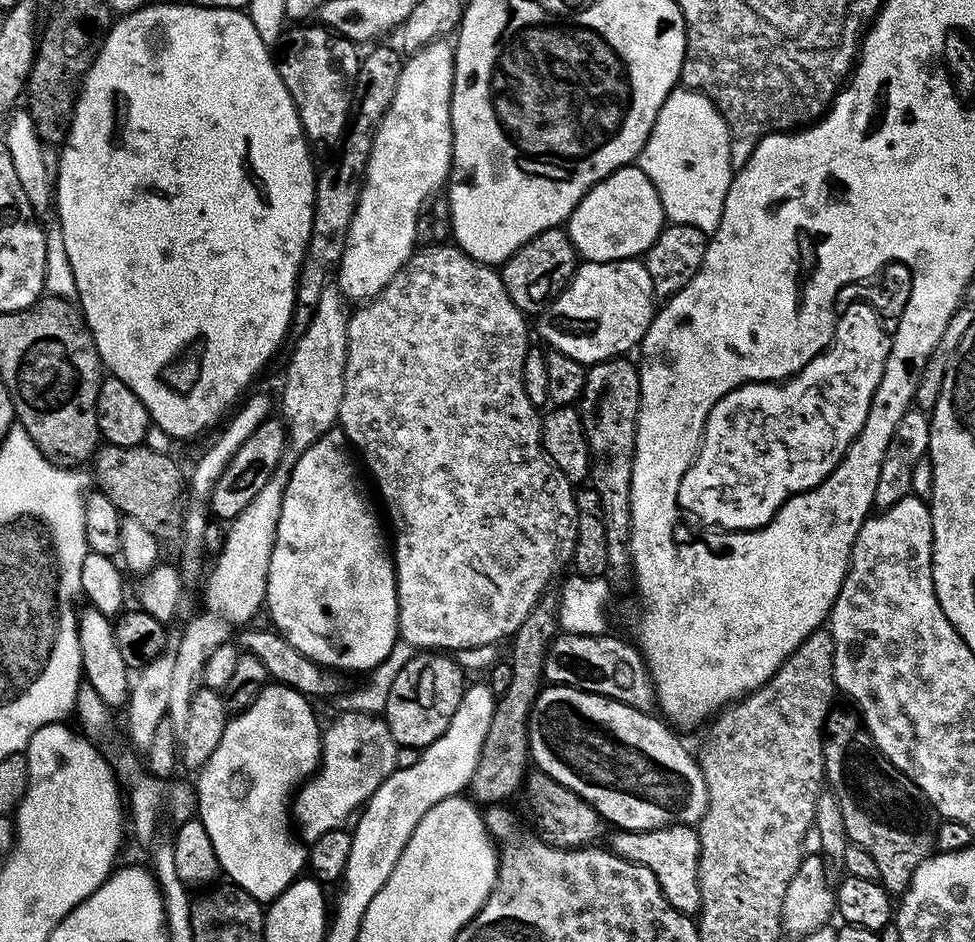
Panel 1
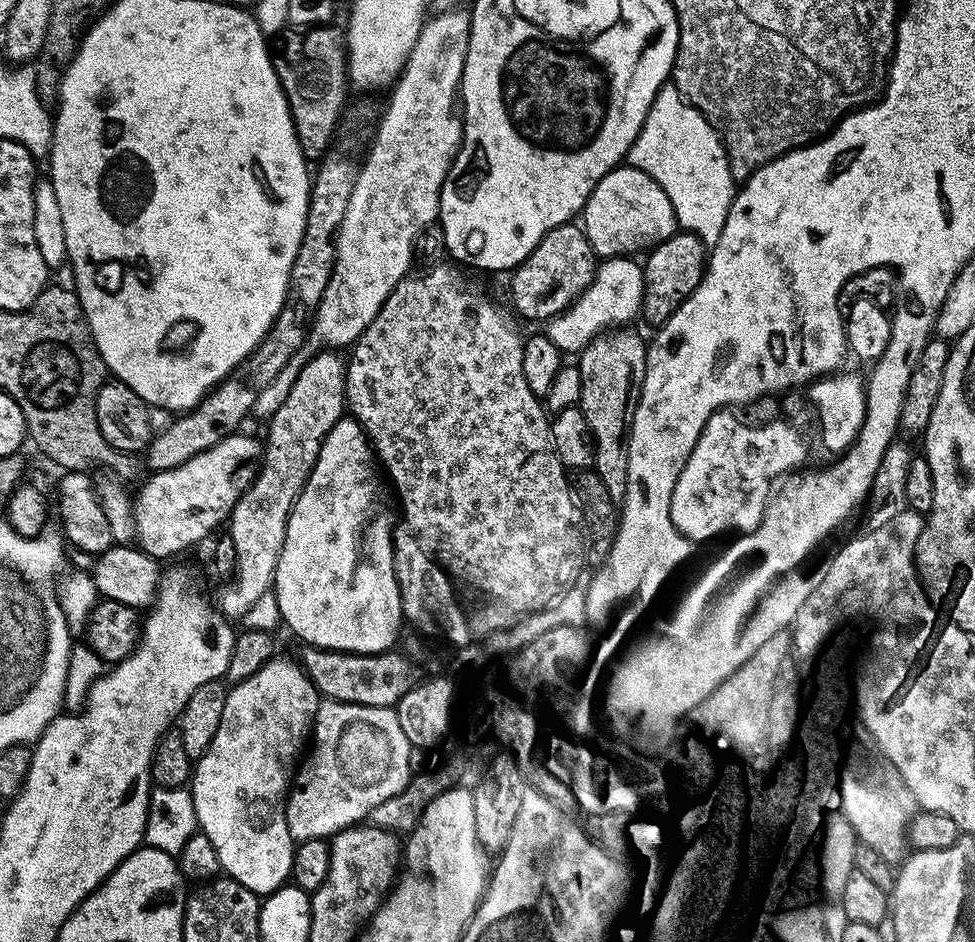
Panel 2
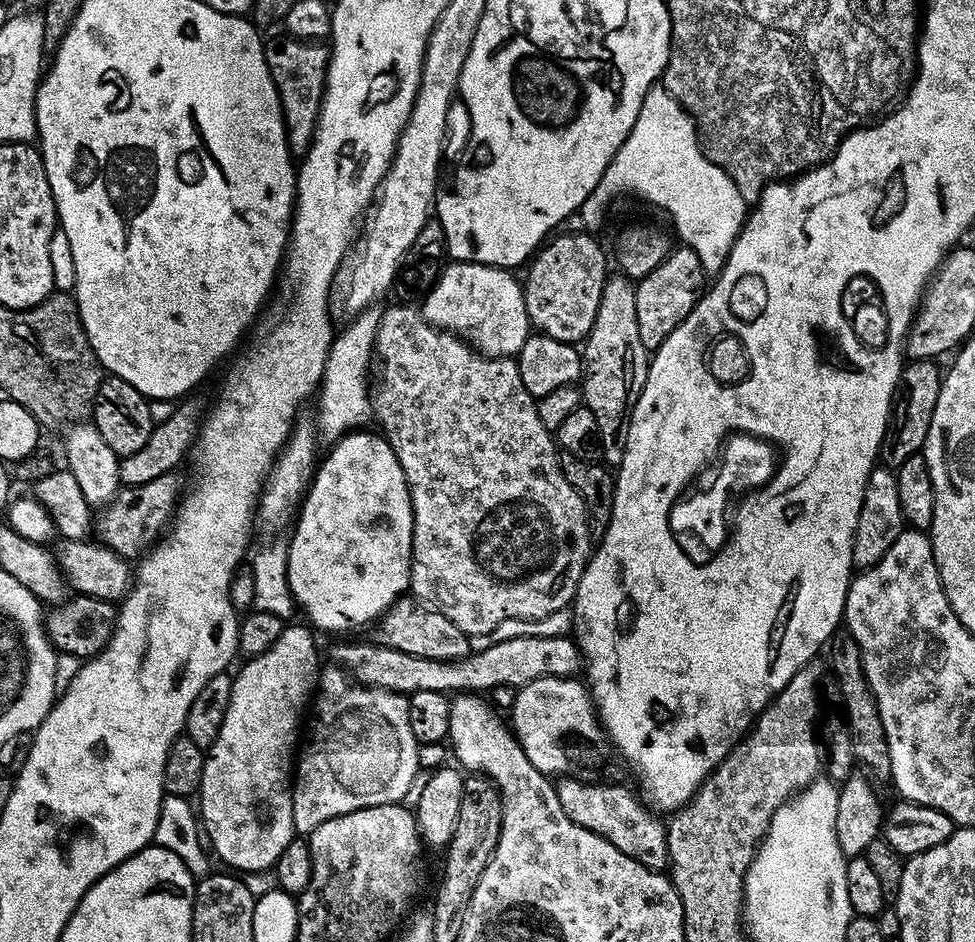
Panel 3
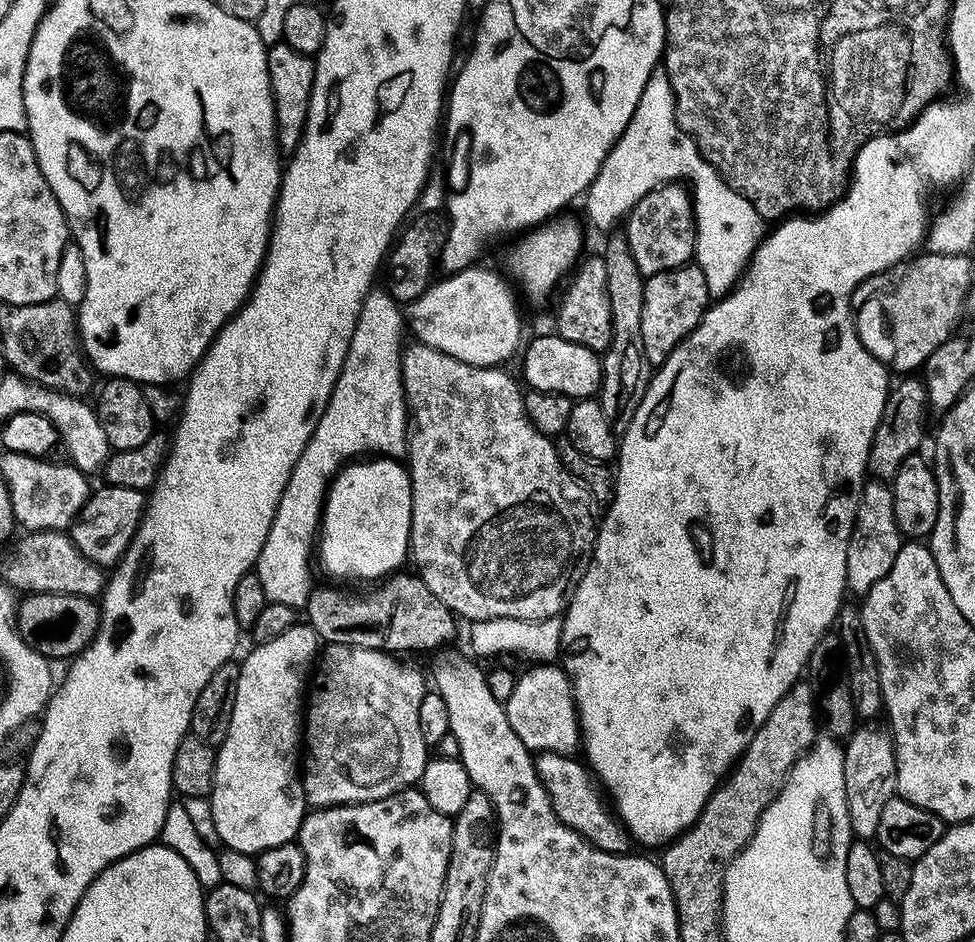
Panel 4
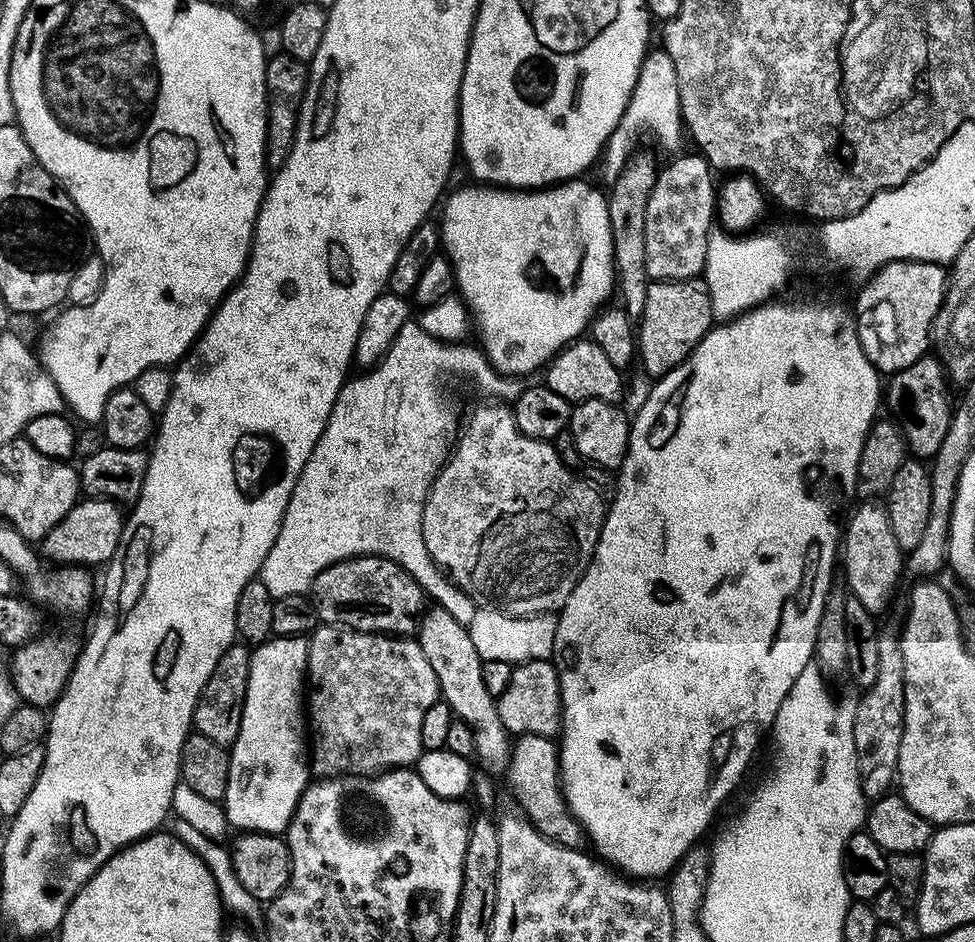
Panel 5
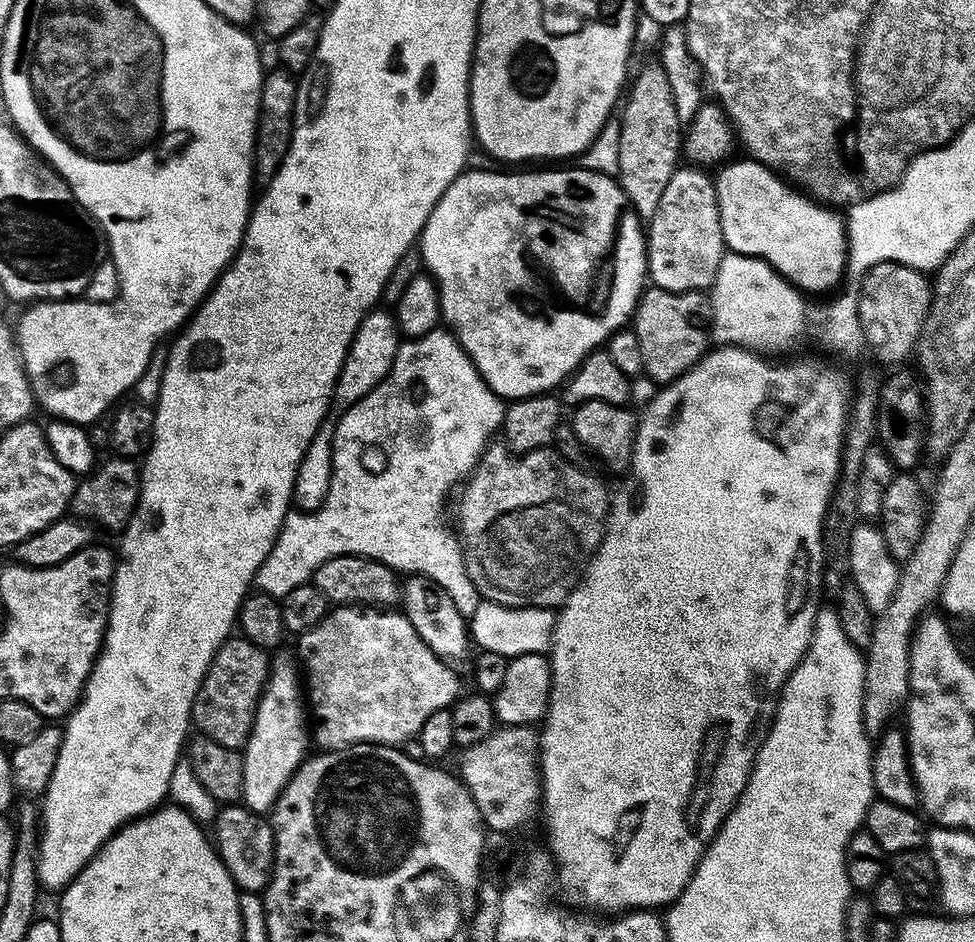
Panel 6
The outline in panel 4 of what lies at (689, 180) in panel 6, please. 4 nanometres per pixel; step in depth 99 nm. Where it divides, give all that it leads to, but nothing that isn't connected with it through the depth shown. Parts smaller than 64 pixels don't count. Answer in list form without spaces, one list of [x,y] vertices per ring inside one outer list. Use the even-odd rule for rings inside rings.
[[[683,183],[661,184],[644,193],[626,217],[626,235],[634,262],[644,277],[689,263],[696,254],[696,215],[692,209],[692,193]]]

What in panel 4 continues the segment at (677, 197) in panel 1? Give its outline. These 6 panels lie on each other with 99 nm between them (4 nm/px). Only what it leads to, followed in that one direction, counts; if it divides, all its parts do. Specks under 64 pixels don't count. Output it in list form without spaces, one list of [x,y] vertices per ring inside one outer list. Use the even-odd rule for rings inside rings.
[[[657,70],[650,74],[626,130],[616,139],[610,154],[606,154],[594,182],[584,193],[584,212],[598,231],[608,234],[617,227],[616,220],[627,217],[644,193],[661,184],[680,181],[690,185],[692,209],[696,215],[694,262],[702,274],[706,274],[709,297],[727,296],[764,239],[766,222],[758,210],[750,206],[748,199],[738,194],[738,190],[724,181],[720,171],[704,160],[696,143],[678,126],[670,78],[663,70]]]

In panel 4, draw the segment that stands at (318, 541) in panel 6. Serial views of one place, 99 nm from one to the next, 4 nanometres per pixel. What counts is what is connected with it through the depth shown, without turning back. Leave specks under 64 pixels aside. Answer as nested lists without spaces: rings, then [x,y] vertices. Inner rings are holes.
[[[387,290],[369,292],[358,314],[356,329],[350,338],[344,365],[330,394],[330,402],[326,402],[326,410],[322,418],[318,418],[318,426],[314,426],[314,434],[310,442],[306,442],[306,450],[302,450],[298,462],[294,462],[290,482],[286,482],[286,490],[282,490],[282,498],[274,514],[274,522],[270,522],[270,534],[266,534],[266,542],[256,559],[254,571],[262,582],[262,590],[269,602],[297,610],[305,607],[309,592],[314,588],[313,582],[311,583],[312,568],[314,572],[314,545],[320,531],[324,497],[328,495],[328,485],[331,484],[333,476],[345,464],[369,454],[400,458],[407,453],[410,413],[408,401],[404,398],[404,379],[400,365],[400,358],[406,347],[404,336],[406,337],[406,325],[401,305],[396,303],[396,299]]]

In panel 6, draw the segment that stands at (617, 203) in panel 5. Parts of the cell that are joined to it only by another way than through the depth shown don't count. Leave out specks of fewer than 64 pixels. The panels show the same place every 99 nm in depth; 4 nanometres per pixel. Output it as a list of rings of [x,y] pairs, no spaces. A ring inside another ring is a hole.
[[[648,62],[639,74],[631,77],[623,104],[620,133],[616,136],[615,175],[632,211],[641,218],[651,218],[658,210],[658,202],[662,202],[666,182],[670,182],[682,160],[682,125],[661,63]]]

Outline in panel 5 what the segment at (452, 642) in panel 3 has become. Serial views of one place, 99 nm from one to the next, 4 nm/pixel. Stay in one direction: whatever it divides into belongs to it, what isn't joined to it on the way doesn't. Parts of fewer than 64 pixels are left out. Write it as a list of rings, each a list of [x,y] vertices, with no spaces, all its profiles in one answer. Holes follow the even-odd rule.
[[[353,556],[349,560],[332,563],[316,576],[309,588],[308,597],[317,619],[323,624],[387,635],[411,635],[417,629],[419,618],[426,608],[426,593],[418,586],[418,582],[404,567],[384,556]]]

